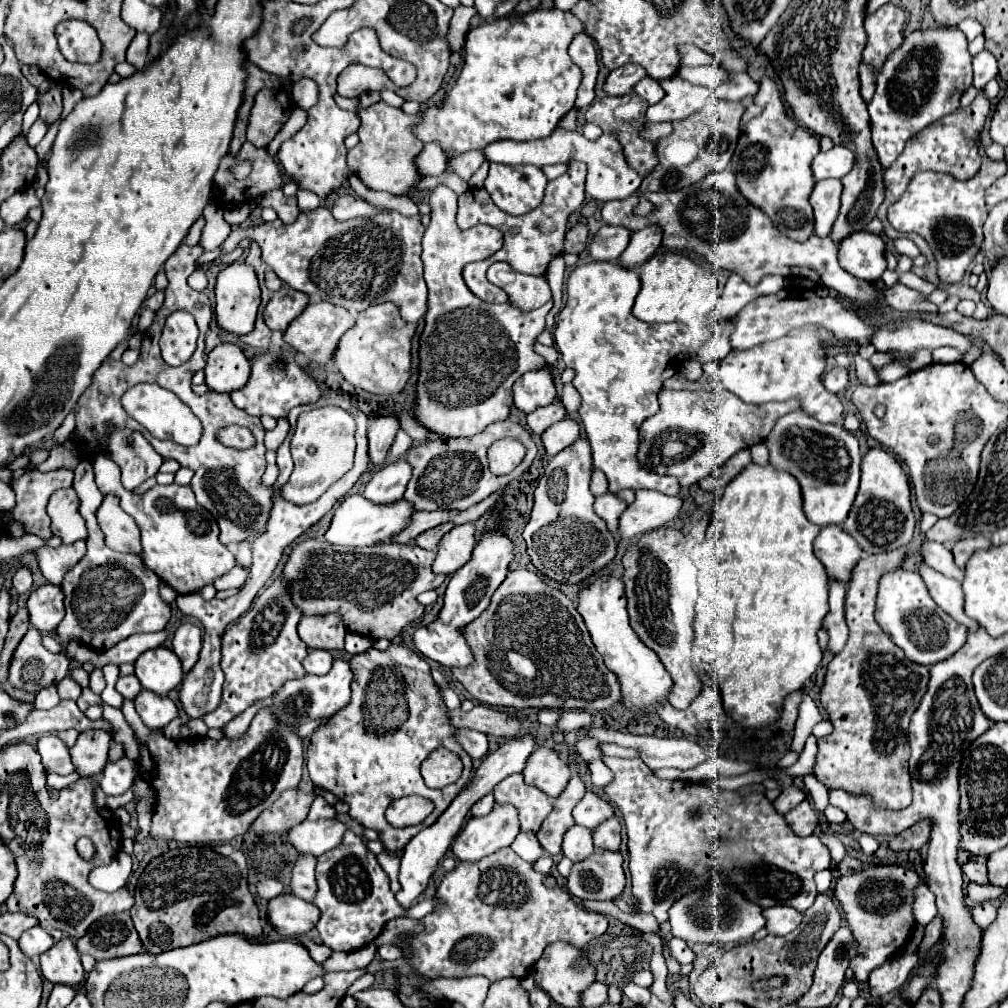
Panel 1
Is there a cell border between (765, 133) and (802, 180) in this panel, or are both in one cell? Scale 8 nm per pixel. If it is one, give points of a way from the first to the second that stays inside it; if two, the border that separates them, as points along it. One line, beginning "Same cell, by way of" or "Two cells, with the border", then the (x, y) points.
Same cell, by way of (782, 153)

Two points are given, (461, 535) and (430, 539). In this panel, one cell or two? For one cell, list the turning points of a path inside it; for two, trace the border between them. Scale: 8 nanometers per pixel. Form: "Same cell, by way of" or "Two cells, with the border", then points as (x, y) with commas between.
Two cells, with the border (436, 550), (438, 549), (441, 539), (447, 533), (450, 533), (453, 530), (453, 527), (456, 526)

